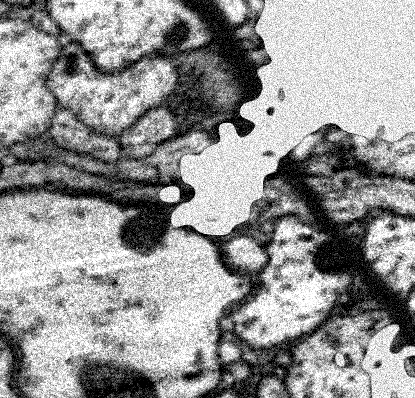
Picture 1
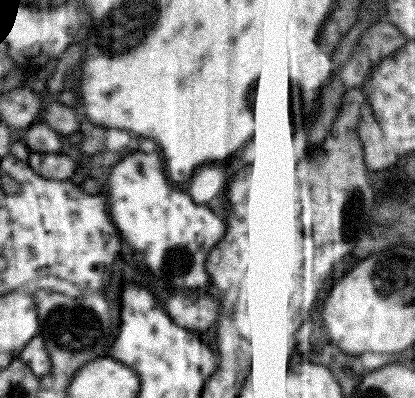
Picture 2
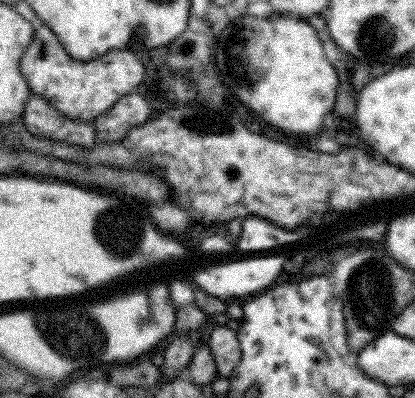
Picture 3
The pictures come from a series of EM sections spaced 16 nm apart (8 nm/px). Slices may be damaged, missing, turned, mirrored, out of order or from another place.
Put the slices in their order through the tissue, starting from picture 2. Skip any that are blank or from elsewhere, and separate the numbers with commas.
2, 1, 3

